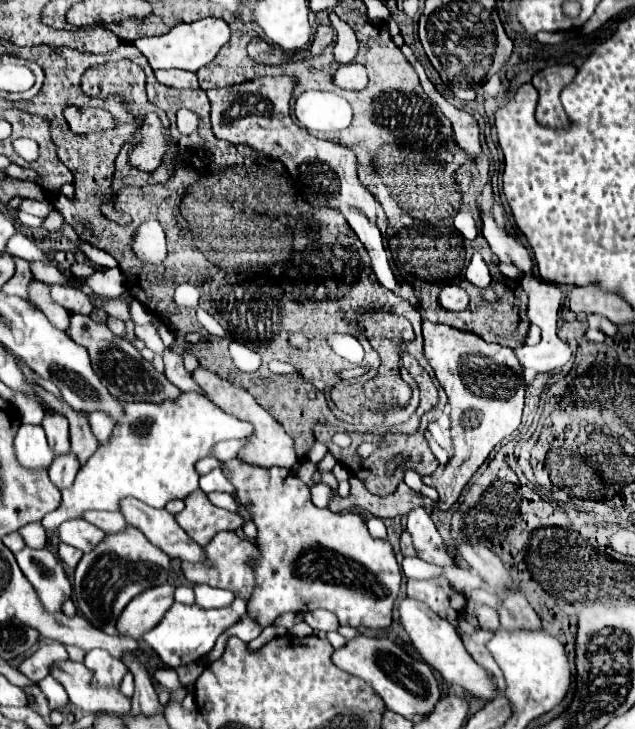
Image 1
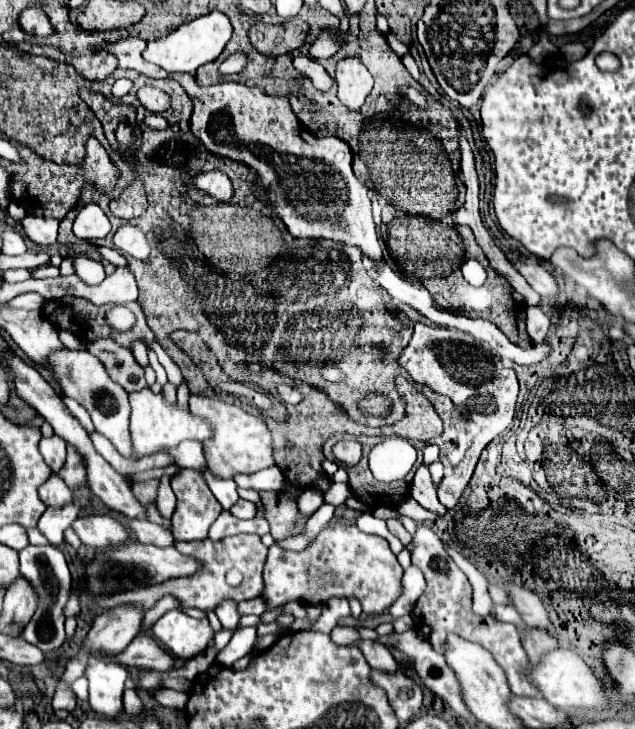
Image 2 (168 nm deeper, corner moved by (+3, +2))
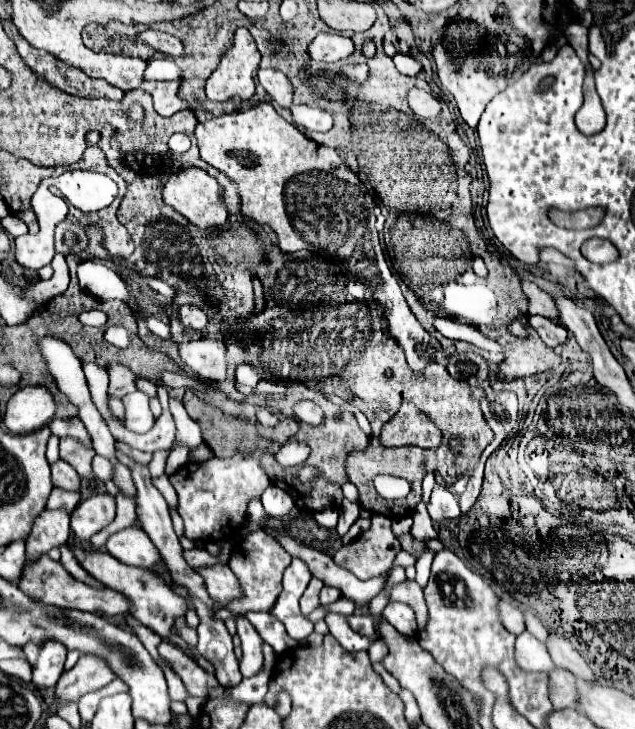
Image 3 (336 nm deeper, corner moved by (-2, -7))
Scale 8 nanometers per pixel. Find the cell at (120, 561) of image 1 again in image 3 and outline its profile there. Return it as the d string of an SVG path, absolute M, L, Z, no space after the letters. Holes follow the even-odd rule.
M215 565L215 567L201 567L199 573L205 579L205 587L209 591L209 595L215 599L215 603L219 603L221 607L227 607L229 603L233 603L235 599L243 597L241 585L237 581L237 577L233 575L233 571L227 565Z

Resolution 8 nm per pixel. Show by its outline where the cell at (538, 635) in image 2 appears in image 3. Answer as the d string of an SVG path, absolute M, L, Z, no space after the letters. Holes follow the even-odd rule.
M565 669L549 673L549 697L555 709L575 709L578 696L575 677Z

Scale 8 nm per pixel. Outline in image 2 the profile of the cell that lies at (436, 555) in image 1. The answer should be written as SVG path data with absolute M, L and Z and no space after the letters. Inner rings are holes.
M418 524L416 526L416 534L412 538L412 564L418 566L426 578L426 590L424 594L418 598L416 606L414 606L414 622L418 632L422 632L428 642L432 644L432 648L436 652L440 652L442 642L446 640L446 636L450 632L470 640L470 642L478 642L480 646L484 646L486 650L492 652L494 660L502 666L502 670L506 672L510 690L518 696L536 696L534 694L534 686L530 686L530 682L526 682L522 668L528 662L526 652L520 644L518 638L518 630L514 624L504 624L494 620L492 616L482 618L472 614L472 586L468 582L468 578L464 576L464 572L454 564L454 560L448 556L442 540L436 536L436 532L430 526Z

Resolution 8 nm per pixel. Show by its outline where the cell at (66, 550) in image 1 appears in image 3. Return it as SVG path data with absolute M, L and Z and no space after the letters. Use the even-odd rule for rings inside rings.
M97 493L81 501L71 513L71 529L79 539L89 541L95 533L105 529L115 519L115 497Z

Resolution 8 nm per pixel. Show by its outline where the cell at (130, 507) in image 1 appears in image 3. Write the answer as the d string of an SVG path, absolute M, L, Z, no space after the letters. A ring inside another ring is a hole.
M63 437L59 443L59 451L61 451L61 459L67 461L69 465L73 465L73 469L85 477L85 479L93 479L91 473L91 461L95 451L83 447L79 441L71 439L71 437Z

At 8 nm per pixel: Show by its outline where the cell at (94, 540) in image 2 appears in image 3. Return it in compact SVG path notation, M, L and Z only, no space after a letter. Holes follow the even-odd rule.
M125 527L111 535L105 543L107 551L119 561L135 567L155 567L161 561L159 551L143 529Z

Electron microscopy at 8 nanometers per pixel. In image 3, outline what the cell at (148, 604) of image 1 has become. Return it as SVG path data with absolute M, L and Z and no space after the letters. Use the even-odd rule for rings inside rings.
M81 655L77 665L71 671L65 671L61 679L55 685L55 695L63 699L65 703L77 701L81 695L97 691L111 683L115 675L111 675L111 669L91 655Z

